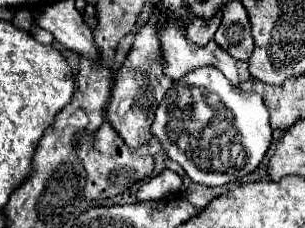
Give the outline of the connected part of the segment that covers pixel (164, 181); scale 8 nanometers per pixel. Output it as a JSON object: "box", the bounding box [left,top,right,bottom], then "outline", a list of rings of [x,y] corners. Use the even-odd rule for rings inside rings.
{"box":[137,169,183,201],"outline":[[[163,169],[157,177],[145,181],[139,191],[137,191],[137,199],[139,201],[147,201],[147,199],[163,199],[167,195],[173,195],[181,189],[183,179],[179,181],[179,175],[171,169]]]}

